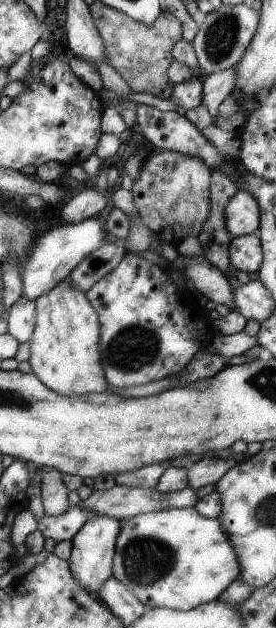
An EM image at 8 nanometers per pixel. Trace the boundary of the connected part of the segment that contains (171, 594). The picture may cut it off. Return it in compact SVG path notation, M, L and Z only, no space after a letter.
M169 508L147 512L123 521L116 539L112 575L132 591L147 610L171 608L190 610L217 600L220 593L241 573L239 555L218 518L206 518L195 508Z

